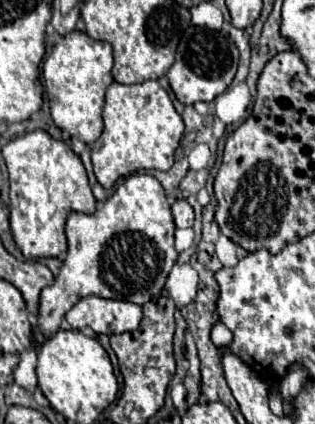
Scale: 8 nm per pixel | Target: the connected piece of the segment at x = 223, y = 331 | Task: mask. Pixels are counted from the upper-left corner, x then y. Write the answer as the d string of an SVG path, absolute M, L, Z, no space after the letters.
M216 321L212 327L212 341L214 341L214 345L230 345L232 333L220 321Z

